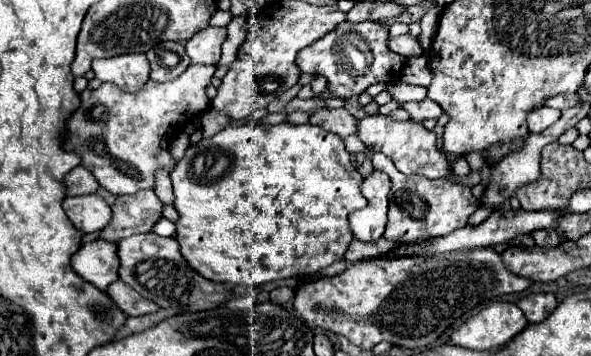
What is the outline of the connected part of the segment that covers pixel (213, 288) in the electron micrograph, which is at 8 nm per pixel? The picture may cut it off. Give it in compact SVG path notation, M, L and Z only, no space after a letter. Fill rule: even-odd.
M151 231L151 233L121 239L117 243L117 247L119 247L119 259L121 259L119 279L123 279L139 295L153 301L161 309L175 307L181 313L207 311L207 309L215 309L221 303L225 303L227 295L229 295L229 299L233 297L233 291L229 285L213 283L213 281L201 277L195 269L191 269L191 265L183 259L175 237L159 237ZM141 265L151 265L151 267L145 269L145 273L143 273Z

